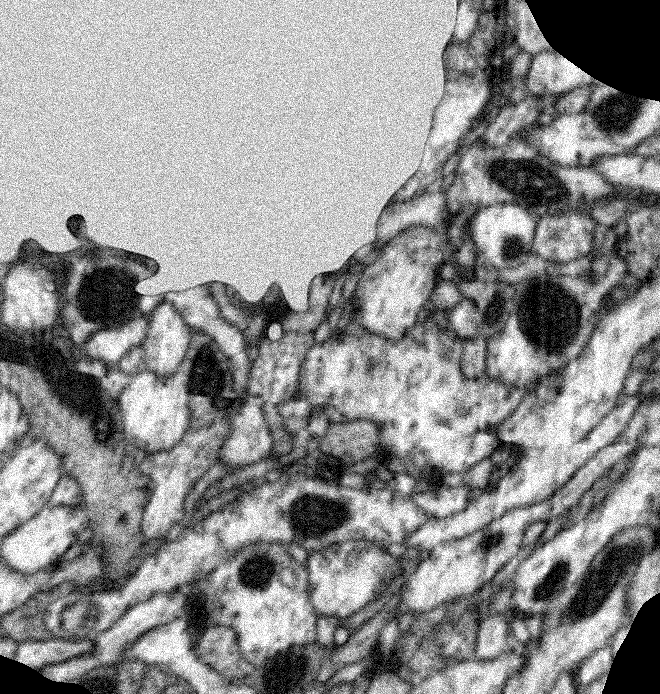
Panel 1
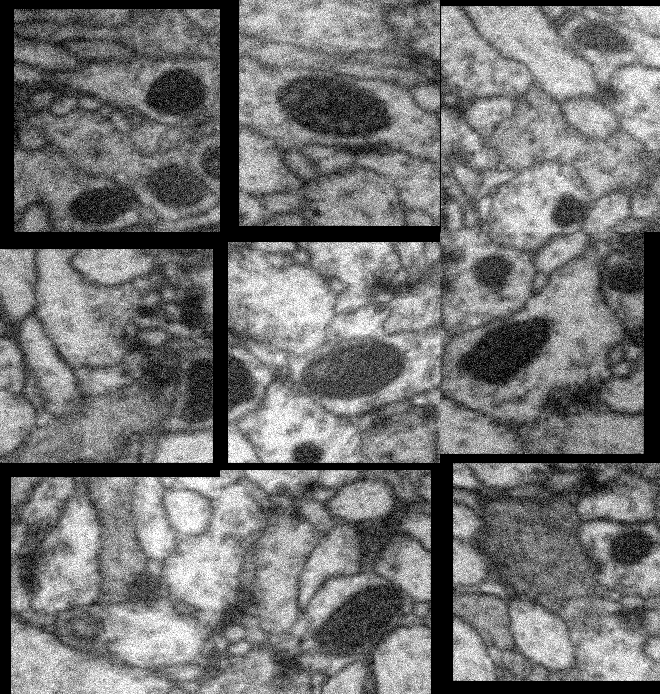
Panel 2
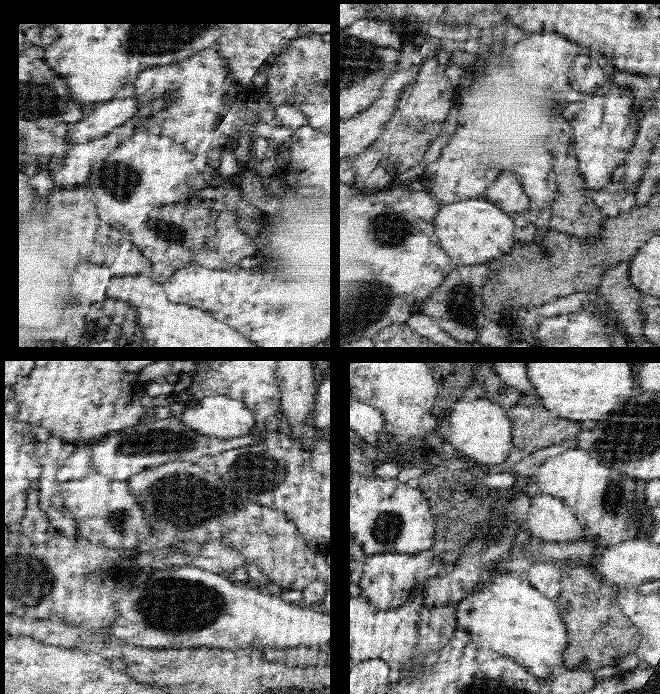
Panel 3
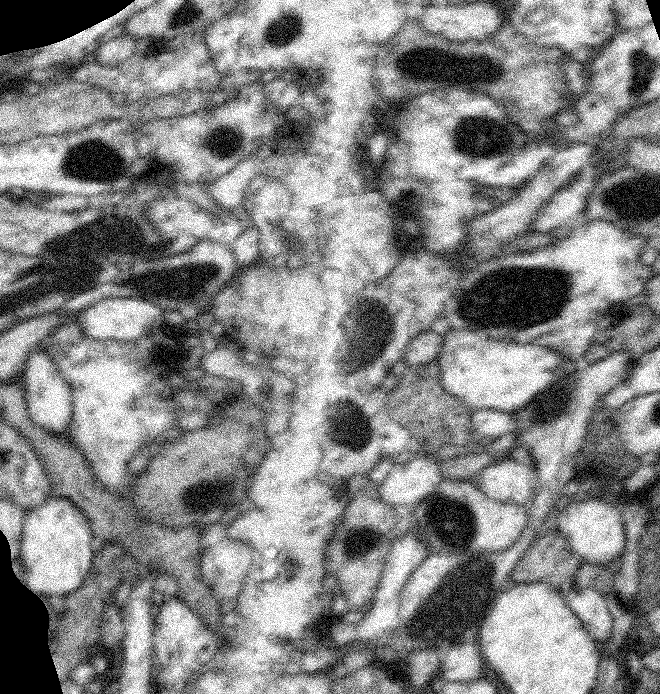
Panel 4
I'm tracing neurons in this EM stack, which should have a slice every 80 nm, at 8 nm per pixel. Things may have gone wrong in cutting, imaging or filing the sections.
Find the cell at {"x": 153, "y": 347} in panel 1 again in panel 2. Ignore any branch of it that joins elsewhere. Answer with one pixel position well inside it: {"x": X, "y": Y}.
{"x": 368, "y": 499}

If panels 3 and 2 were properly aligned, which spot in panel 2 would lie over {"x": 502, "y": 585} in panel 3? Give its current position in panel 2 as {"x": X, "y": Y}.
{"x": 506, "y": 475}

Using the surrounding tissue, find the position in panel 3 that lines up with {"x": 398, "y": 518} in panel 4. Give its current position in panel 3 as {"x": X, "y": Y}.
{"x": 351, "y": 163}

